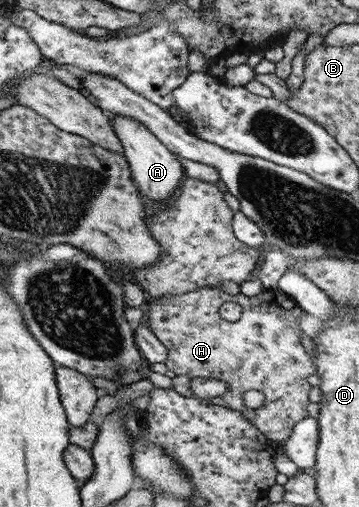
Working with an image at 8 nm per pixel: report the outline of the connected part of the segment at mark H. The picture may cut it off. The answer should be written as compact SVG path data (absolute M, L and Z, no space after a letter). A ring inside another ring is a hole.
M200 288L187 294L148 300L144 317L151 332L169 351L164 361L168 370L177 376L225 382L229 389L222 398L227 407L240 411L268 440L281 444L290 438L295 424L308 417L307 377L316 373L316 366L301 345L303 331L297 319L301 312L297 313L296 301L275 290L263 290L249 298L241 292L229 295L221 288ZM227 301L239 303L243 308L241 319L235 323L219 315L219 308ZM251 390L265 395L261 409L249 410L245 405L243 394Z

